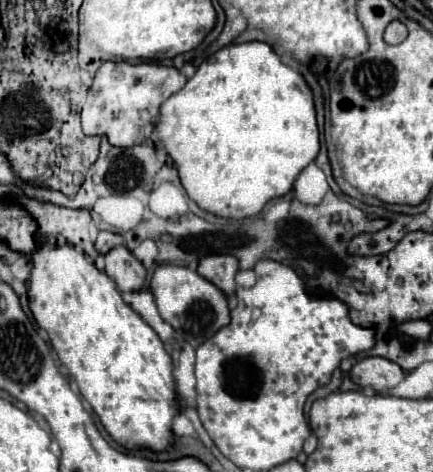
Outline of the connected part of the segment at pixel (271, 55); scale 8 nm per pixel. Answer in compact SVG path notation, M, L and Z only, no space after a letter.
M263 41L233 43L203 61L185 87L161 105L155 131L177 163L187 195L201 209L225 219L257 215L267 201L287 195L297 175L315 161L321 147L311 87L299 71L285 65L273 47Z

